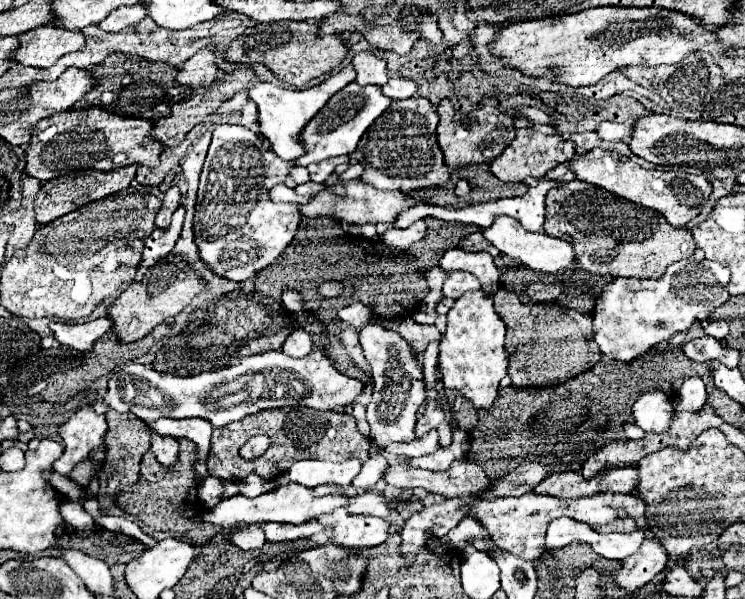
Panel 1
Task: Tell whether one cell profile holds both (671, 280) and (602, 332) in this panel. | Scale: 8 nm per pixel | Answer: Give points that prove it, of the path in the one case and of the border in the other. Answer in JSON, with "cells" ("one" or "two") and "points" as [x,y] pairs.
{"cells":"one","points":[[665,284],[621,330]]}

